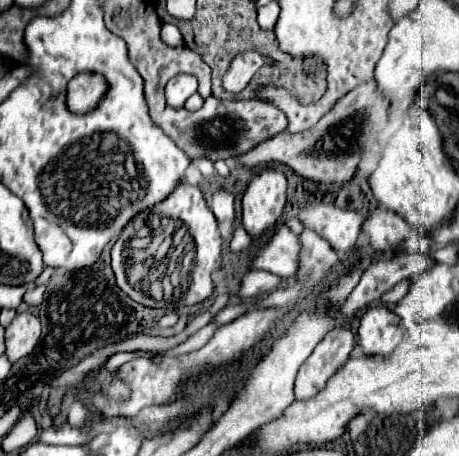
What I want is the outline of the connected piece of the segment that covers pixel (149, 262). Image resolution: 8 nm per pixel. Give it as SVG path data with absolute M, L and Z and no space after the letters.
M182 179L164 201L156 203L154 207L138 213L134 219L128 221L118 241L112 245L112 271L116 275L118 287L124 293L128 293L130 299L134 299L136 303L162 309L194 305L212 295L214 285L210 273L220 263L220 245L222 239L216 227L216 217L208 209L200 187L190 185L188 181Z

